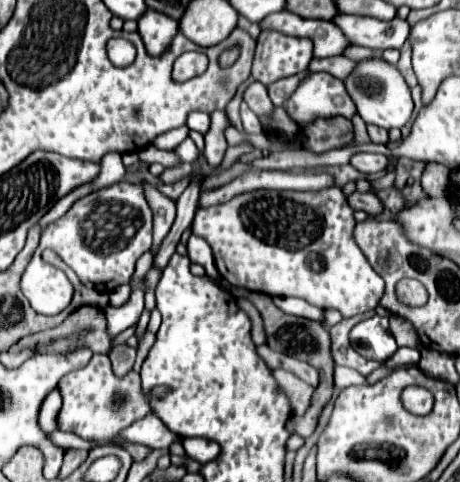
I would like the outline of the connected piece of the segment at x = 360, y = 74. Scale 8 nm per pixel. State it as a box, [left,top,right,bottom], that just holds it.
[344,56,414,130]

